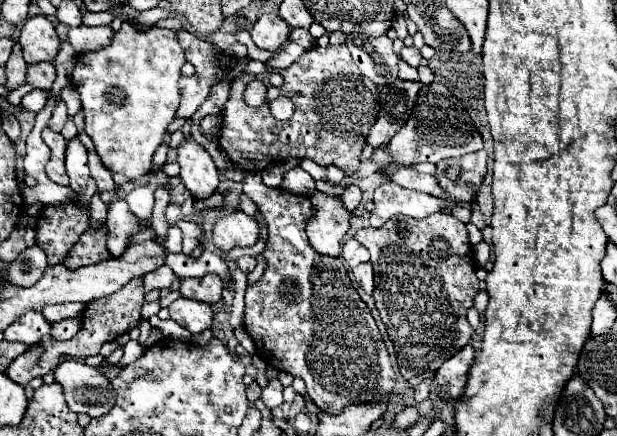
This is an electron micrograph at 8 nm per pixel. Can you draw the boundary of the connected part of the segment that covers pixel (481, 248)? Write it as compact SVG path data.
M481 241L479 245L473 247L473 261L479 267L483 267L489 261L489 245L485 241Z

